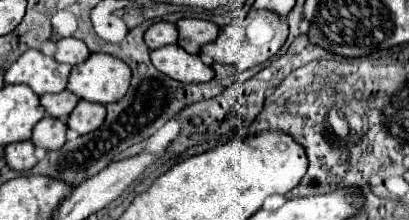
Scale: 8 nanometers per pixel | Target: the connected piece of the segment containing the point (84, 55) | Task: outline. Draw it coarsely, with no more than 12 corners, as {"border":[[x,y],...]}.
{"border":[[68,37],[56,41],[54,59],[78,65],[90,55],[84,41]]}

